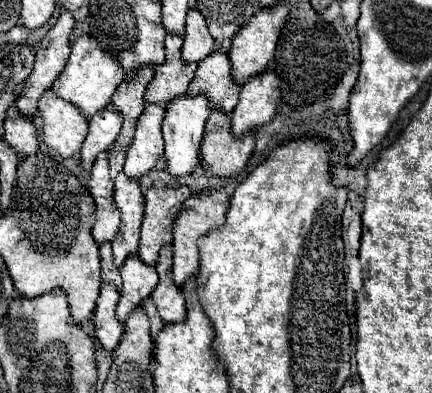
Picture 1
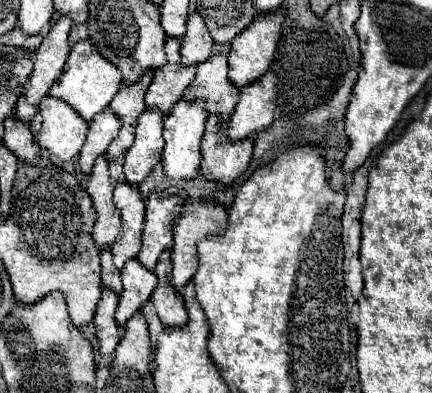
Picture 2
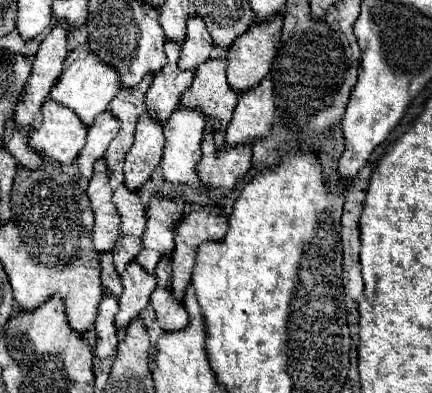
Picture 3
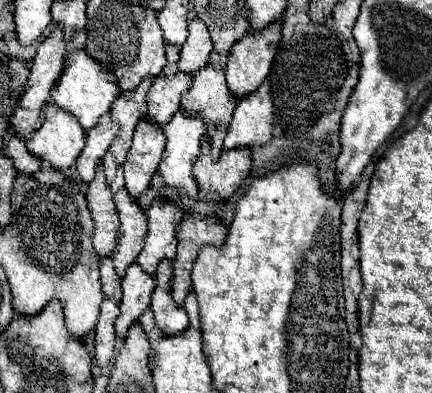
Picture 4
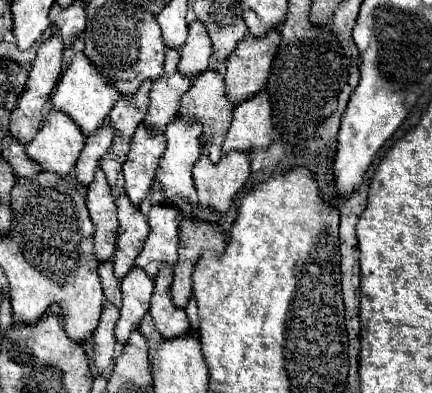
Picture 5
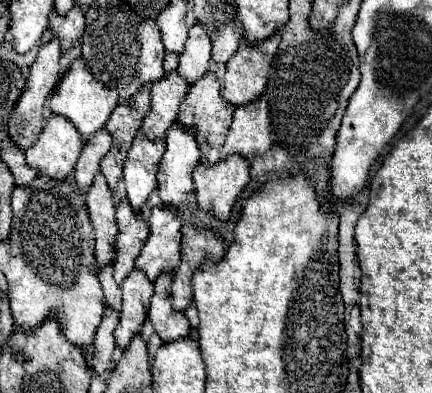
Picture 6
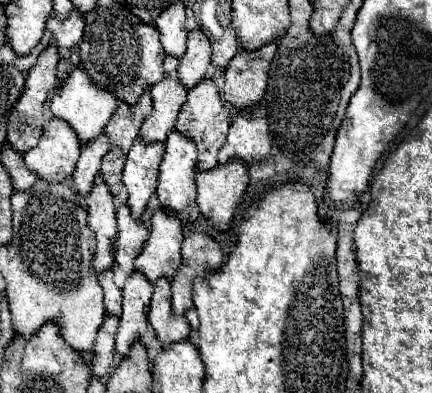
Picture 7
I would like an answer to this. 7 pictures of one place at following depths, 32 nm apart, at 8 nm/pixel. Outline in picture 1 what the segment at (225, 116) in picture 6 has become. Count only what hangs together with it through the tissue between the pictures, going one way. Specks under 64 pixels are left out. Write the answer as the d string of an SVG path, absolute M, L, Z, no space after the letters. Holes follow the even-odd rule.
M224 50L212 52L208 58L198 62L198 70L190 82L188 96L208 96L210 108L222 108L224 112L232 112L238 94L240 84L232 78L232 66L228 60L228 54Z

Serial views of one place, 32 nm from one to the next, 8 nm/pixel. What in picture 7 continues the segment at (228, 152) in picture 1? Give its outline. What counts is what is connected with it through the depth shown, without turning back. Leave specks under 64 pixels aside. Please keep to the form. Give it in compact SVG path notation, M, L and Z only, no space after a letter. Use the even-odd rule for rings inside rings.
M240 160L216 164L210 170L196 170L194 180L200 212L216 222L218 228L228 228L250 180L248 164L240 164Z

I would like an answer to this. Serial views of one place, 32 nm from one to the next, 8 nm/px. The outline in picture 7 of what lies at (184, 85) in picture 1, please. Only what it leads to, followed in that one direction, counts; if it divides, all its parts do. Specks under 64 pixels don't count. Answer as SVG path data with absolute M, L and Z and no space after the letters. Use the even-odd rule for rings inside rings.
M164 58L164 80L152 86L152 114L144 120L140 134L146 142L164 142L168 132L174 130L178 112L186 100L186 88L178 78L178 58Z

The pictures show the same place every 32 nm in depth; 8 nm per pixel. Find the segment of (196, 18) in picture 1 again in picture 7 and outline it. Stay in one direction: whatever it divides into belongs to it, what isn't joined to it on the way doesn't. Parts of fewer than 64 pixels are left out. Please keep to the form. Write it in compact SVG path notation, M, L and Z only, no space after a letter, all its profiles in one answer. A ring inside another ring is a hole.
M194 28L188 34L186 42L186 54L180 58L178 64L178 78L186 88L196 86L200 82L210 66L210 40L202 32L202 28Z

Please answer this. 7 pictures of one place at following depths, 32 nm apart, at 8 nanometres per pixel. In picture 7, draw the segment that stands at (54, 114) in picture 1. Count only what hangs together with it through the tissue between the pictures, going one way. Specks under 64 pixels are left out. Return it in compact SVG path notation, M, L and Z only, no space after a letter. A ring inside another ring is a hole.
M54 116L44 126L38 144L24 154L24 162L30 170L48 182L64 182L76 168L80 148L82 144L76 140L72 128Z

